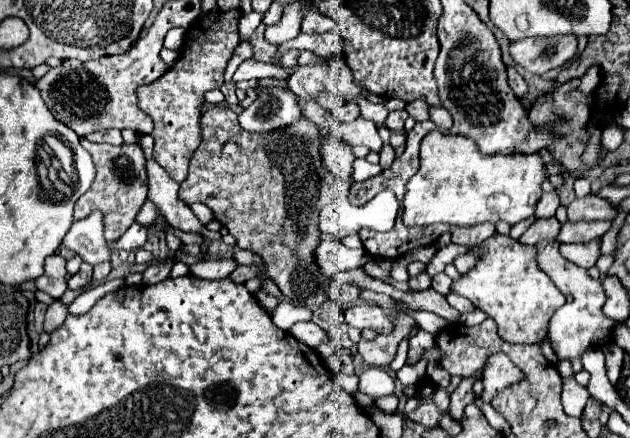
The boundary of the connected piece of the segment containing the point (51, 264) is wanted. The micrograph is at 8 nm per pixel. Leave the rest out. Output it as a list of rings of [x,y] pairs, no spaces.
[[[51,254],[45,260],[45,272],[35,280],[35,286],[53,298],[61,298],[68,288],[65,276],[65,260],[59,254]]]

